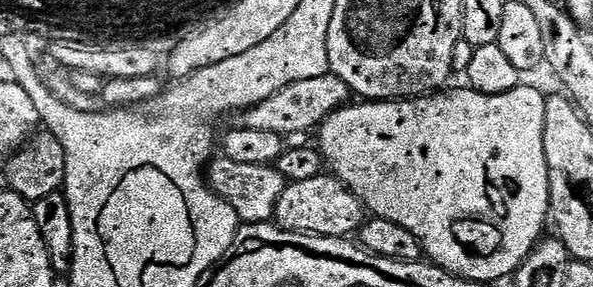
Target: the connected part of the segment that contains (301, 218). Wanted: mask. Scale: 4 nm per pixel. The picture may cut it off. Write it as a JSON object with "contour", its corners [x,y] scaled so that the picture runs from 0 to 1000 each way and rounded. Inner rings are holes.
{"contour":[[[545,603],[519,631],[484,634],[462,732],[460,774],[479,805],[508,819],[538,819],[555,833],[580,833],[609,808],[621,739],[610,704],[562,606]]]}

